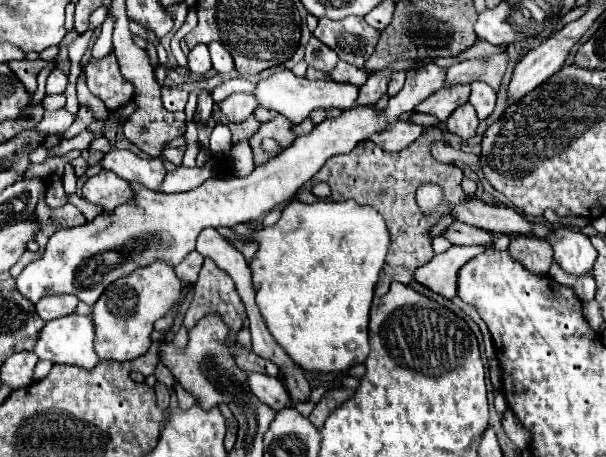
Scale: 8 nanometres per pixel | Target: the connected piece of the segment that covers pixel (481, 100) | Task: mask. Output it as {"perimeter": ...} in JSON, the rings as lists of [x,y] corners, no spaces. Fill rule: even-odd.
{"perimeter":[[[485,81],[471,83],[469,103],[475,107],[477,117],[479,119],[485,119],[495,109],[495,93],[493,93],[493,87],[489,87]]]}

